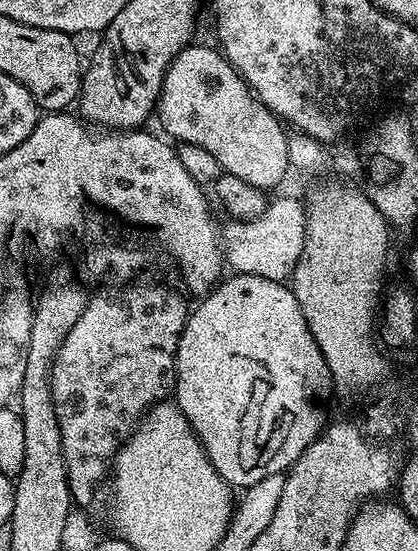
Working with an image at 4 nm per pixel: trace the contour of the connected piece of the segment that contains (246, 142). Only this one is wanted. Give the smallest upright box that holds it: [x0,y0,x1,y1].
[156,45,291,191]

